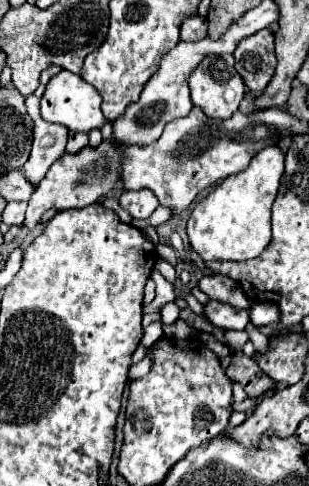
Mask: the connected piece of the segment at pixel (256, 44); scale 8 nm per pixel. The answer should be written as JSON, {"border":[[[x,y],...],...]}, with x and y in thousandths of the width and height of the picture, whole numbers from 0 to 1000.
{"border":[[[877,62],[825,66],[786,78],[761,107],[761,144],[780,152],[812,189],[851,189],[877,169],[896,136],[890,74]]]}

